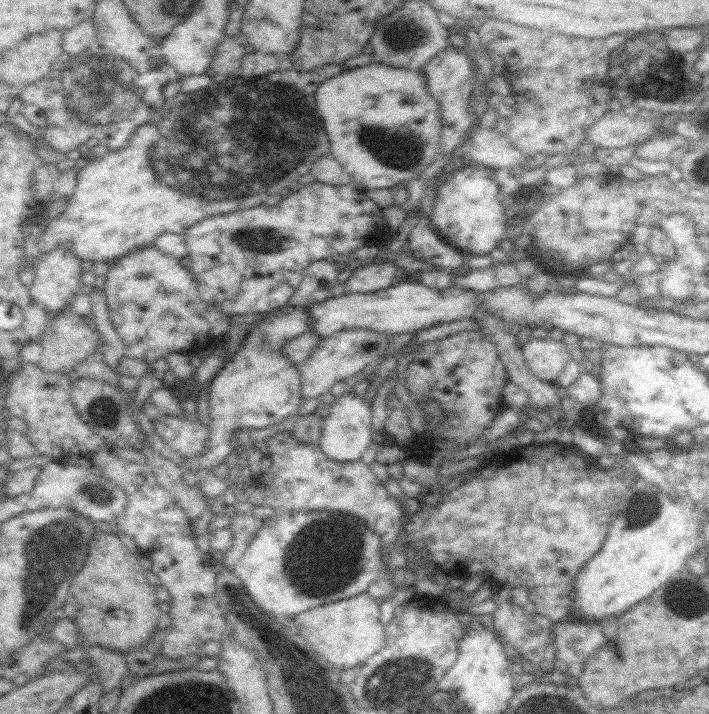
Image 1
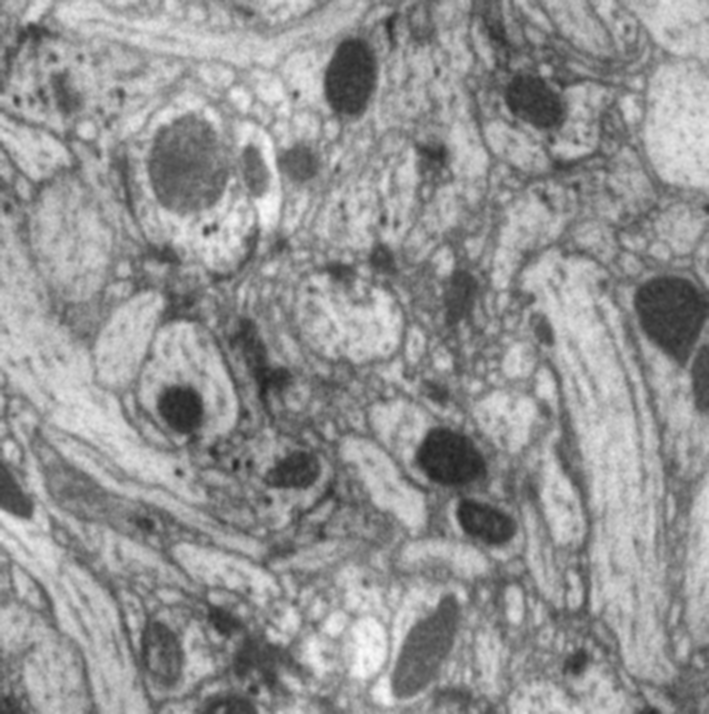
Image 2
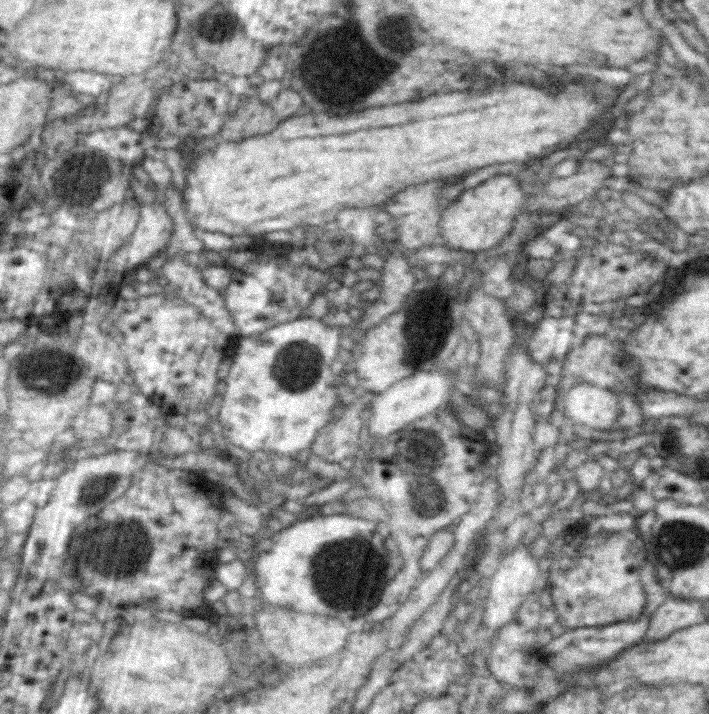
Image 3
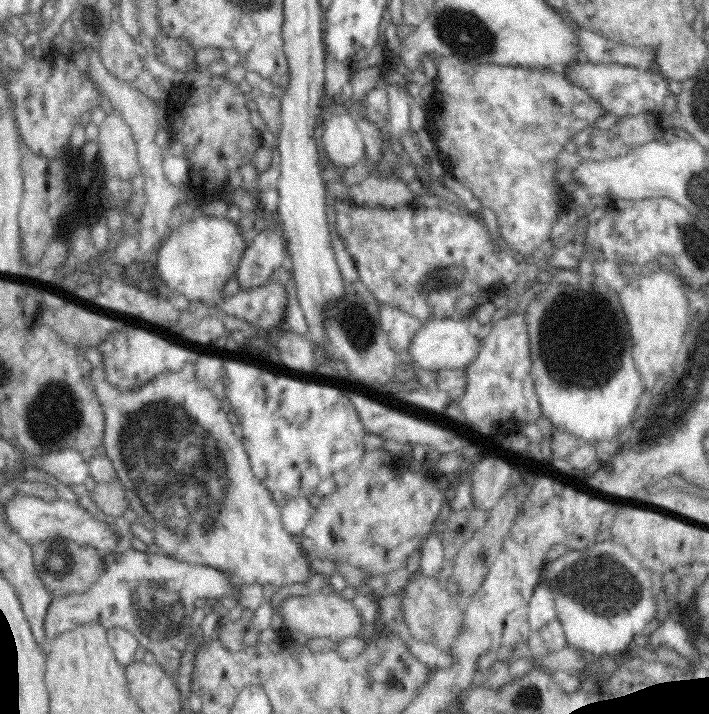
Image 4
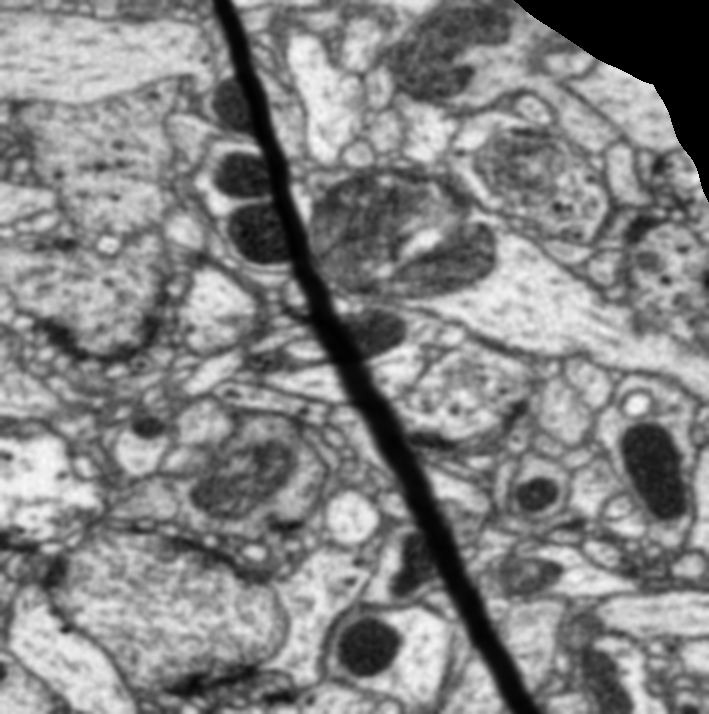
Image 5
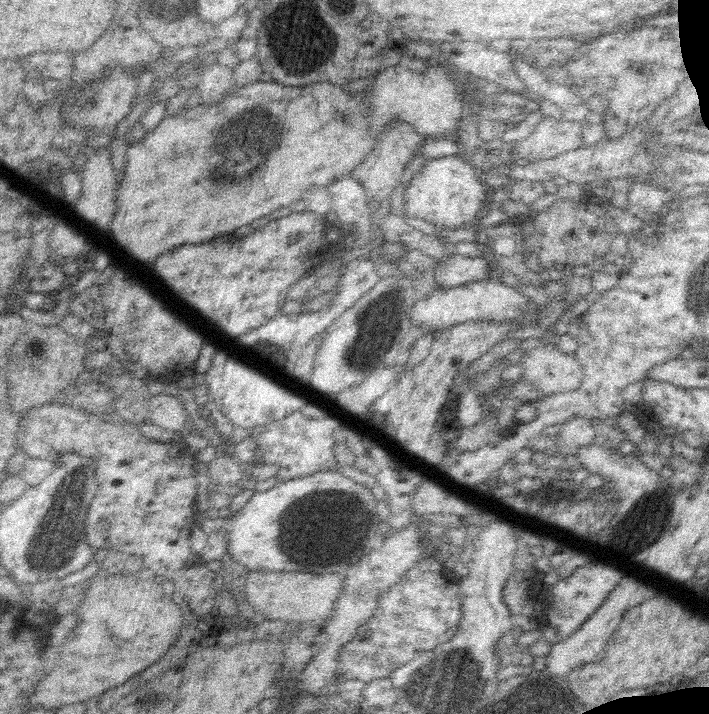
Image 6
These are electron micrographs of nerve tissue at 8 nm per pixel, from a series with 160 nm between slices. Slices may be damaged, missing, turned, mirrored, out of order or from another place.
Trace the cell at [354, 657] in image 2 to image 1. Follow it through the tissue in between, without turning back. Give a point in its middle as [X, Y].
[546, 359]

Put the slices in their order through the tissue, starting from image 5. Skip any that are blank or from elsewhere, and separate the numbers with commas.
5, 1, 4, 6, 3, 2

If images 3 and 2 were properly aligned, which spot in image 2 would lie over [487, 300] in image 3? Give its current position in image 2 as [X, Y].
[455, 517]

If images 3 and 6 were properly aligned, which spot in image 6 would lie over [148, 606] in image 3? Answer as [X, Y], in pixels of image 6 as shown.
[131, 577]

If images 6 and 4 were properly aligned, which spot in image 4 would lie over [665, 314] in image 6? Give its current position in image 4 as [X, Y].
[276, 26]

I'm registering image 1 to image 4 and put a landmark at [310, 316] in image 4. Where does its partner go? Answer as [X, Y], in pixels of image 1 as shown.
[395, 296]

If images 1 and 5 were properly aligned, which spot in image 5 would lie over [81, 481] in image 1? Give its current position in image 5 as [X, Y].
[553, 565]

